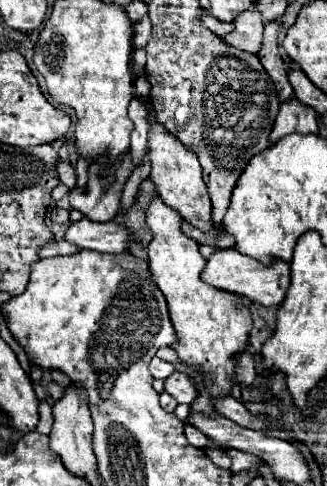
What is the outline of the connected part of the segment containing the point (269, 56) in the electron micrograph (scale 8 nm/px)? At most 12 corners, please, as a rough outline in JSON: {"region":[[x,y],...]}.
{"region":[[281,22],[265,24],[257,56],[275,82],[279,100],[293,98],[281,54]]}

